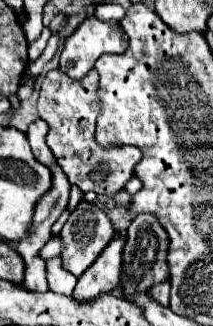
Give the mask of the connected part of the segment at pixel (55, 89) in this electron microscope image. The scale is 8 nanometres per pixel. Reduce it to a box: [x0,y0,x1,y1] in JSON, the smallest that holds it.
[37,70,141,196]

